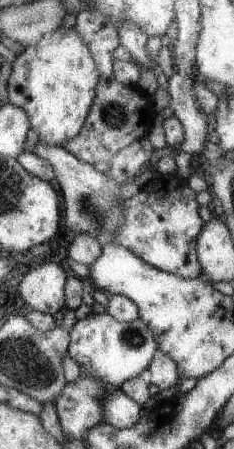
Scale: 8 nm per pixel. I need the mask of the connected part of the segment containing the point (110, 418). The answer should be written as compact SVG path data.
M120 389L109 392L102 403L102 417L116 428L130 428L142 416L142 406L126 396Z

